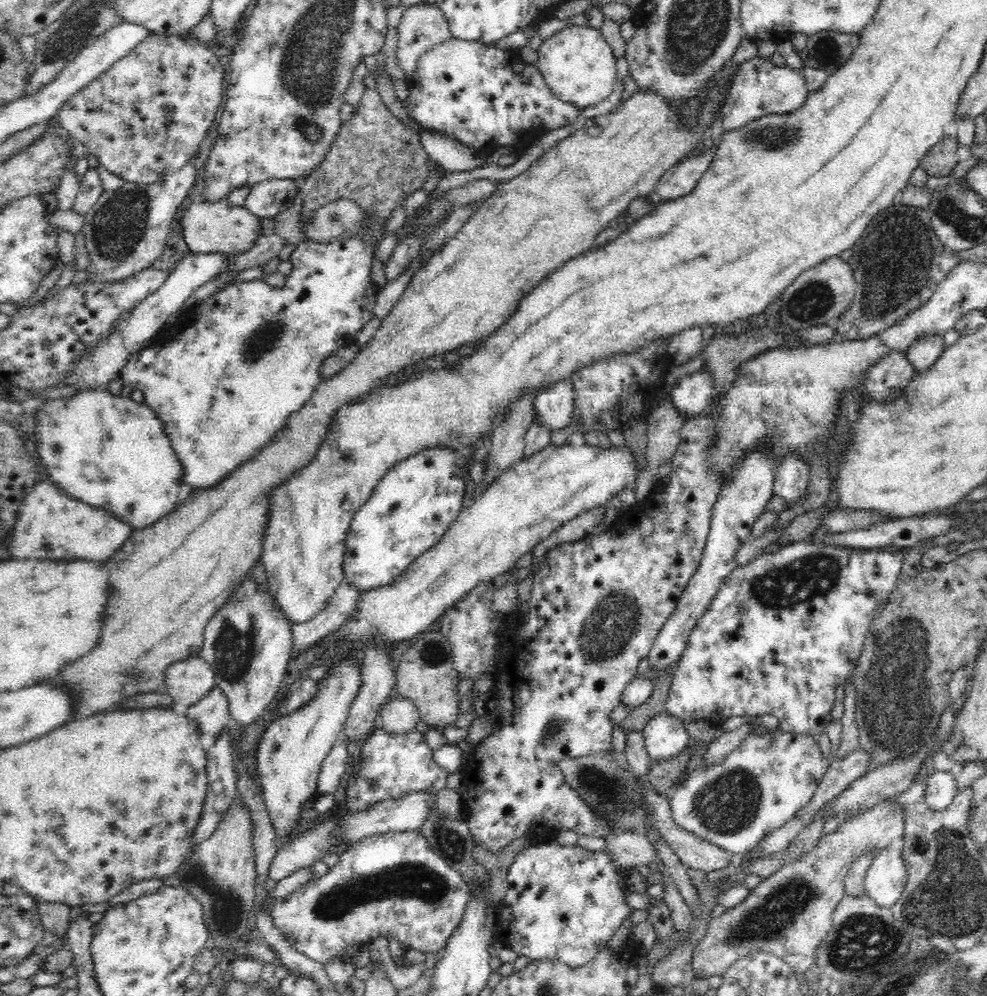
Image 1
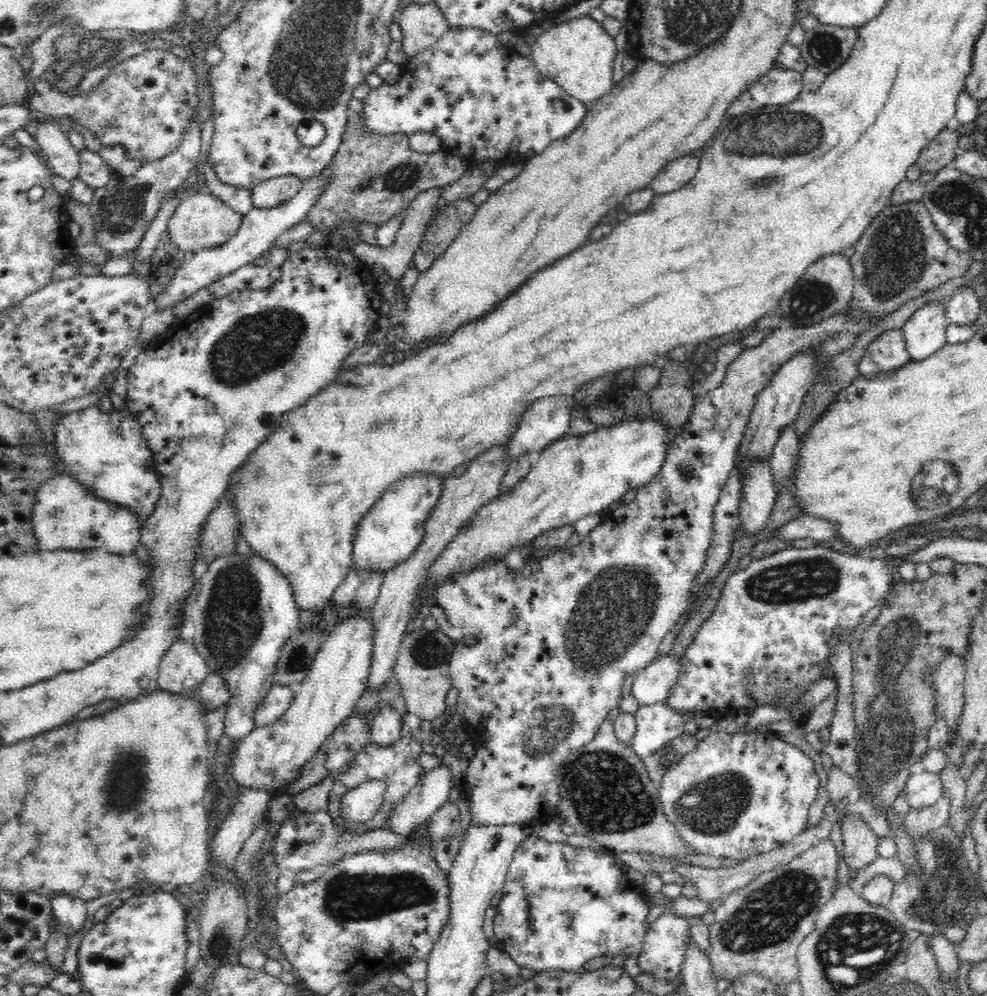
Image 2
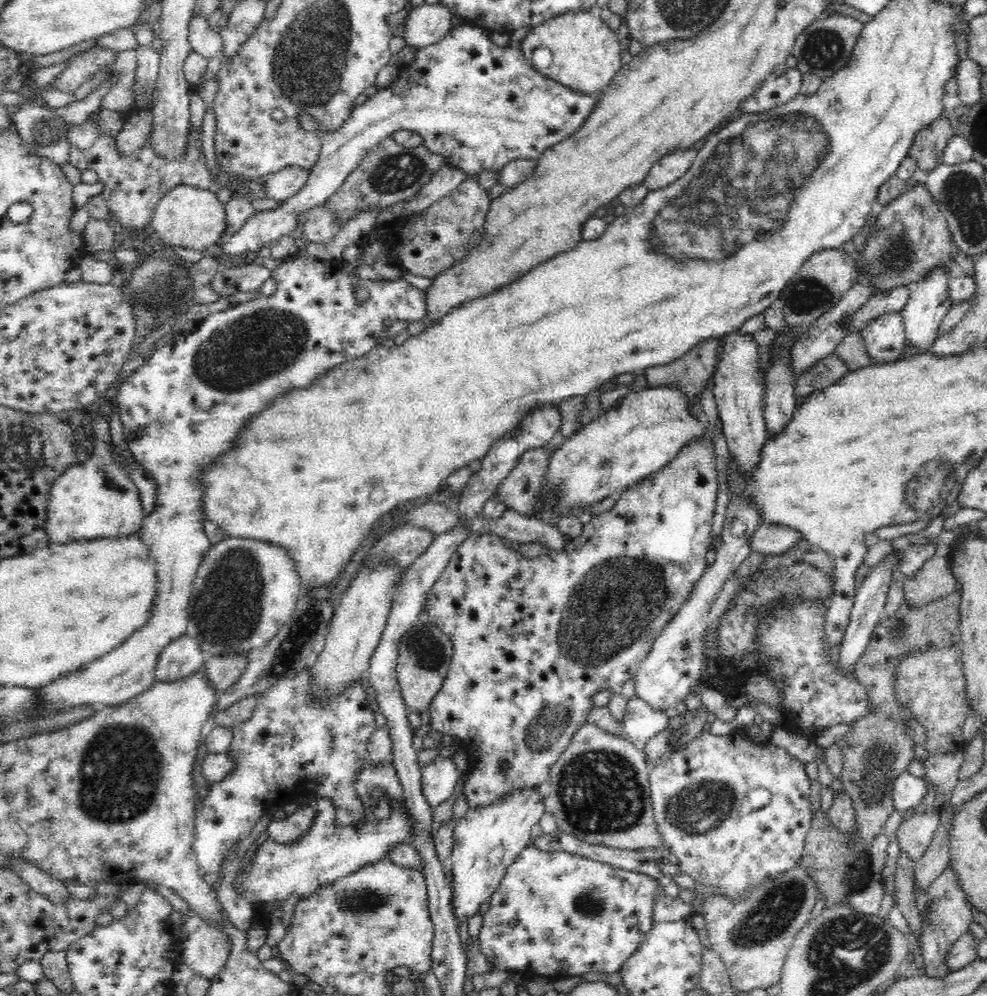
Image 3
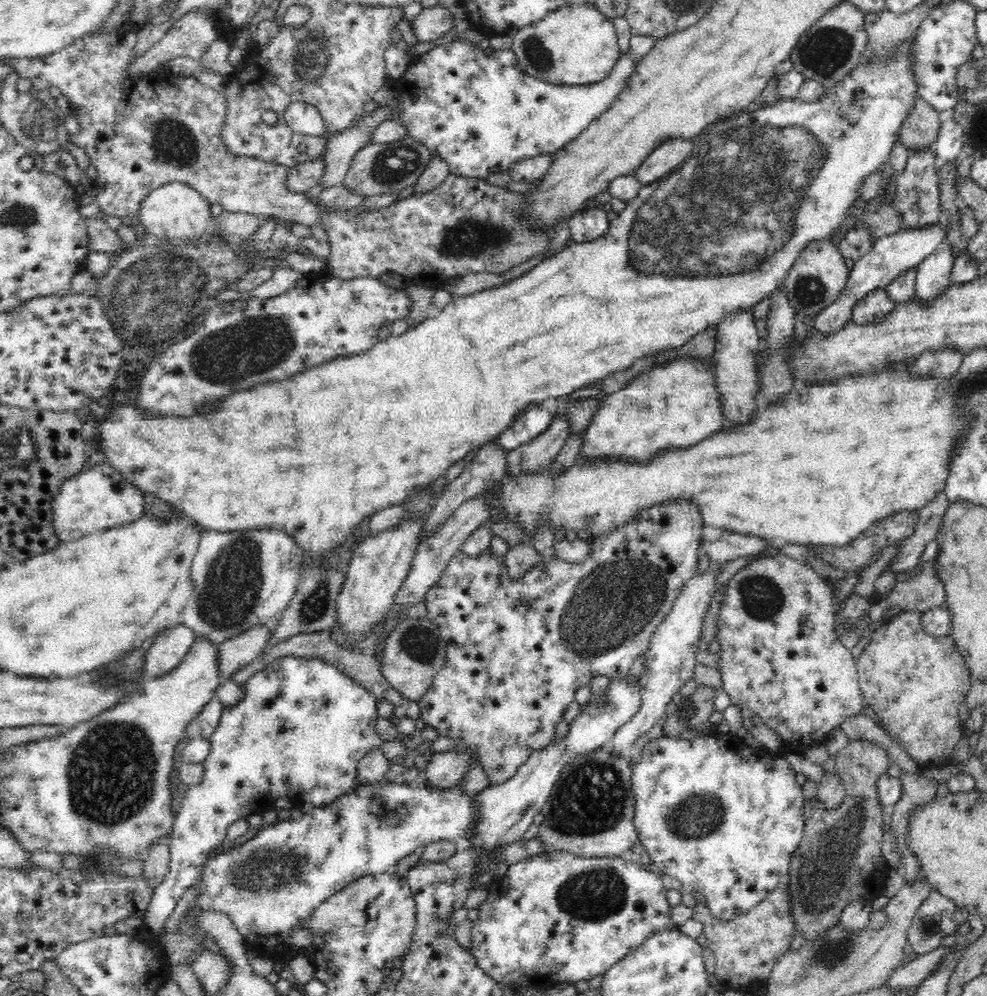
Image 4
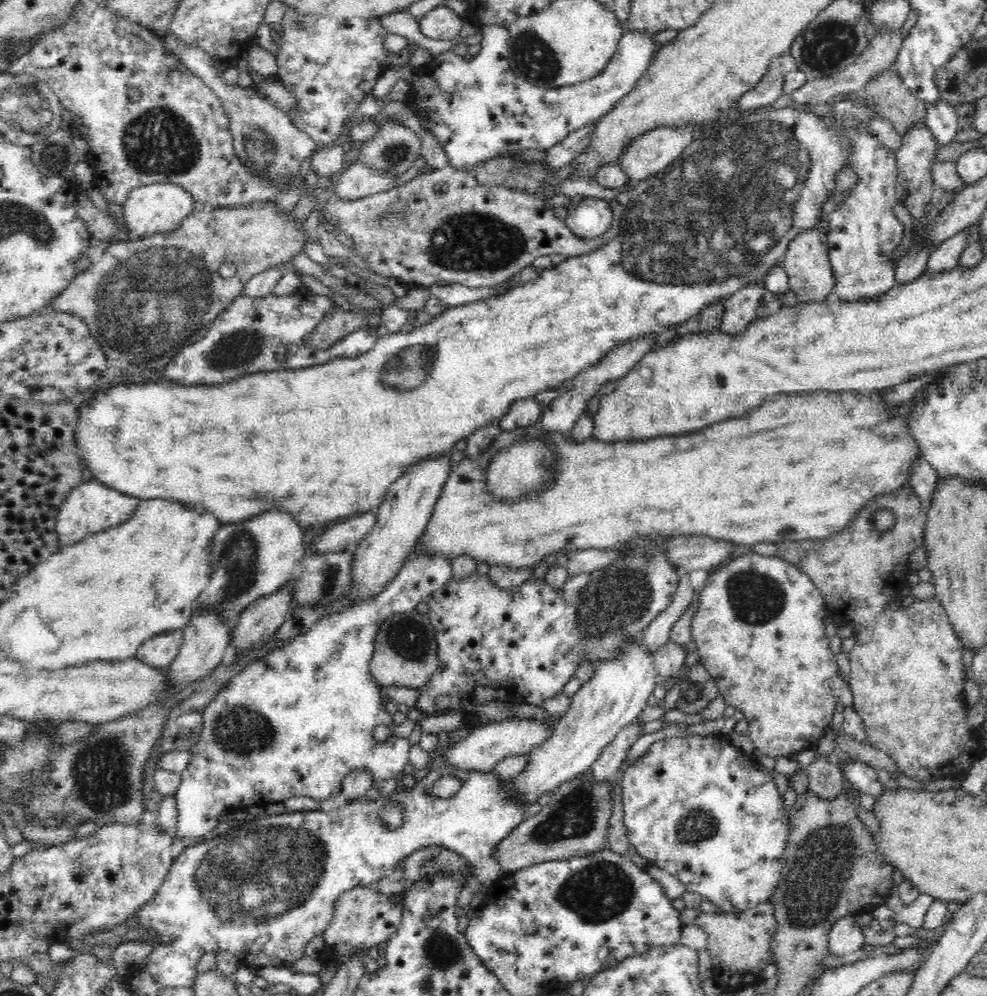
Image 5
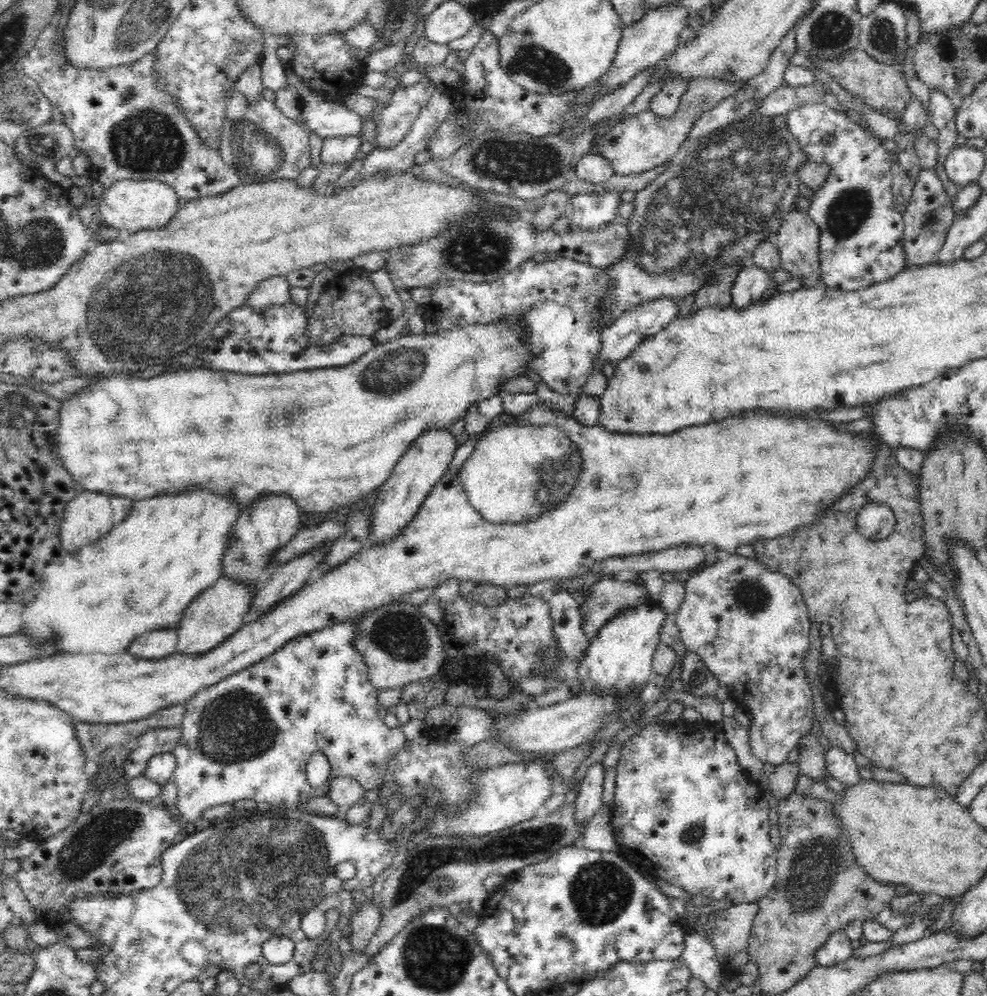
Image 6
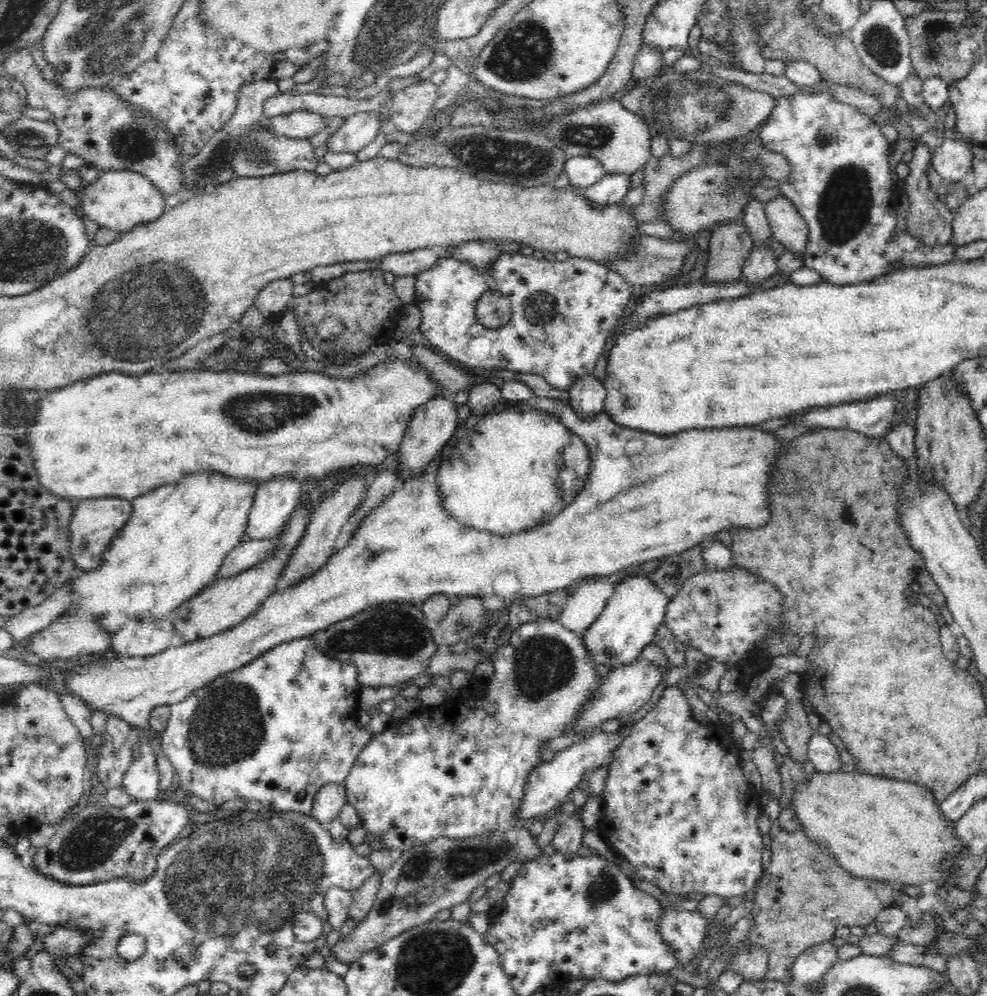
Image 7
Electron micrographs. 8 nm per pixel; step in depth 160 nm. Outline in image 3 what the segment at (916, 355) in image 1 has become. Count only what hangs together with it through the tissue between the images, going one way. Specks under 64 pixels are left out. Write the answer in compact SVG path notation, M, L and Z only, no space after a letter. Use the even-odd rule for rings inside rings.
M934 267L920 281L914 281L909 286L909 300L901 311L908 344L923 353L930 353L934 341L939 337L938 329L951 306L954 304L949 294L949 283L946 281L946 270Z

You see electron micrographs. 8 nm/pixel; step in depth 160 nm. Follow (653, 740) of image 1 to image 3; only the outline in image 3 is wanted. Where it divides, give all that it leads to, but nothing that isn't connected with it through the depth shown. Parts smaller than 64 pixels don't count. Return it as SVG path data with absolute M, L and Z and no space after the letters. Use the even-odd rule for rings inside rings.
M636 696L627 699L622 728L630 742L648 742L662 729L666 730L670 718L665 711L658 711Z

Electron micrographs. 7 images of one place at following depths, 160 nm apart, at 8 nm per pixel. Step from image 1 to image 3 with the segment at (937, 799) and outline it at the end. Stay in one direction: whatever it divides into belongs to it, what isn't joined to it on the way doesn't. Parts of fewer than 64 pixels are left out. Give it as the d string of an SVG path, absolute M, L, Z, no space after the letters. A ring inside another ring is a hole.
M906 770L894 780L892 788L892 799L894 799L895 809L906 812L914 806L918 806L931 789L925 783L924 778L916 778Z

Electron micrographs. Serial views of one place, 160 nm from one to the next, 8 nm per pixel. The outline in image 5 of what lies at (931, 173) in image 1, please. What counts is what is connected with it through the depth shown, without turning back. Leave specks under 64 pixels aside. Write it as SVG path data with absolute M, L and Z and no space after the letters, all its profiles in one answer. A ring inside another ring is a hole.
M886 69L870 77L860 97L875 108L877 114L888 119L900 135L909 131L914 123L925 122L925 102L904 85L898 71Z

